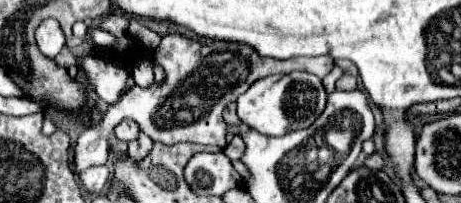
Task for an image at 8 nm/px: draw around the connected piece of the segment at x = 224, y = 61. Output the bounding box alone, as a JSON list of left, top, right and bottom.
[74,34,334,172]

